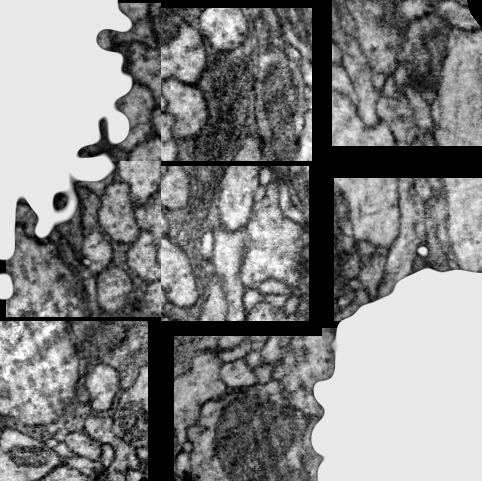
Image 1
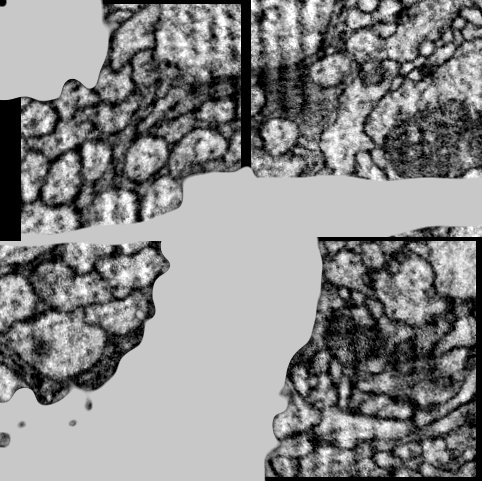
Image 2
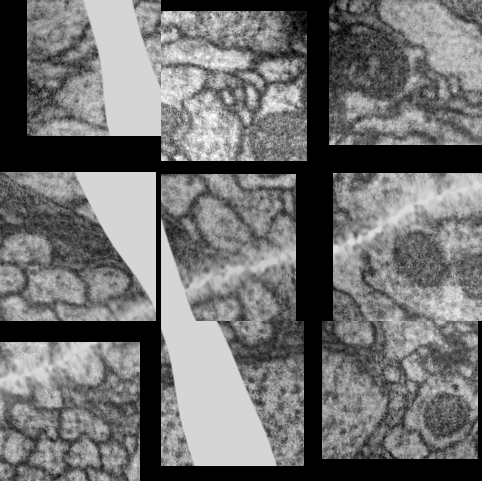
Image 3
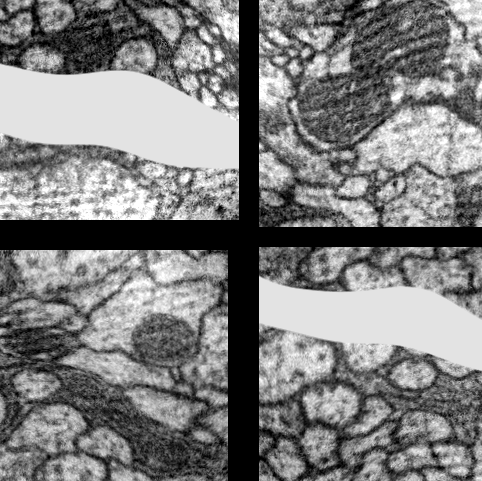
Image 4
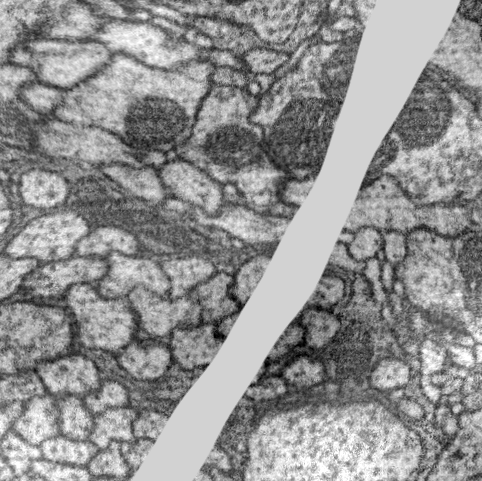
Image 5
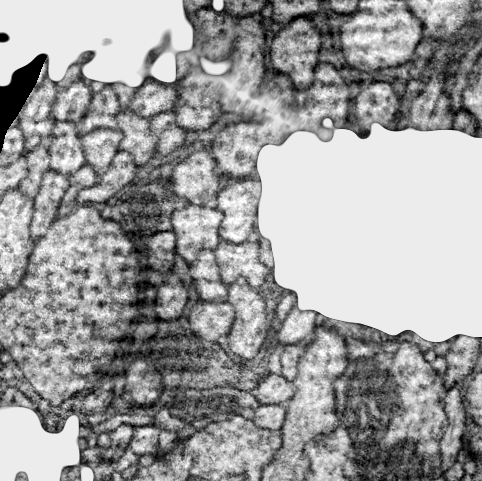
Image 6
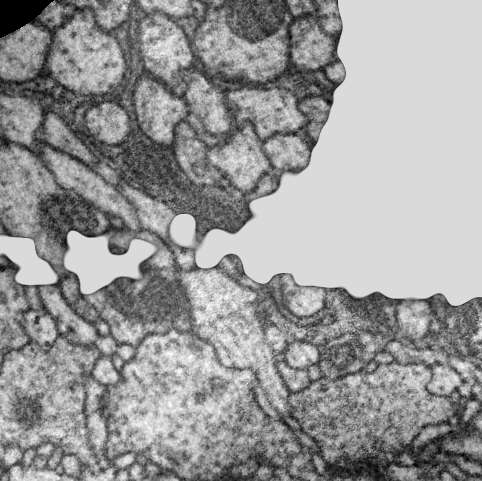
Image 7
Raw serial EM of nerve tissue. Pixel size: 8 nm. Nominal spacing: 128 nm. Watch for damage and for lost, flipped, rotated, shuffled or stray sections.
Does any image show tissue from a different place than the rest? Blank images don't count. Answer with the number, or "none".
none

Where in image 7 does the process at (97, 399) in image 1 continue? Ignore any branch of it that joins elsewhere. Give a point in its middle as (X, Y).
(414, 315)

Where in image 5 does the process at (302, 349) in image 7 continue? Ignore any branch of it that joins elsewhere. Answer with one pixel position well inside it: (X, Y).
(369, 241)

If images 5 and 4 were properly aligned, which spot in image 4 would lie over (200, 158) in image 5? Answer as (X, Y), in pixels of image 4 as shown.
(199, 379)

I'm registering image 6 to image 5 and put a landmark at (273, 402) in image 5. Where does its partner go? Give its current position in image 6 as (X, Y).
(153, 258)

